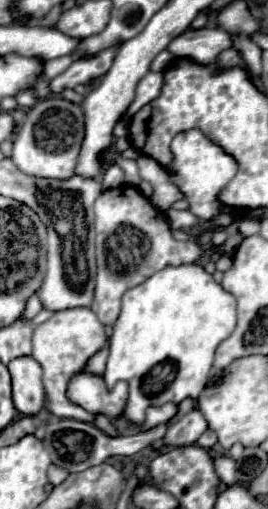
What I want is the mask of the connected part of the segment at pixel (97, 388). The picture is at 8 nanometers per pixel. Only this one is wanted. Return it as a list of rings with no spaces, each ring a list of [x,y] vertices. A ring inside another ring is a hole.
[[[84,368],[84,372],[78,372],[68,382],[66,396],[72,404],[84,408],[94,416],[104,414],[110,420],[118,420],[124,416],[124,404],[128,402],[128,384],[118,382],[108,390],[102,376],[92,374]]]

